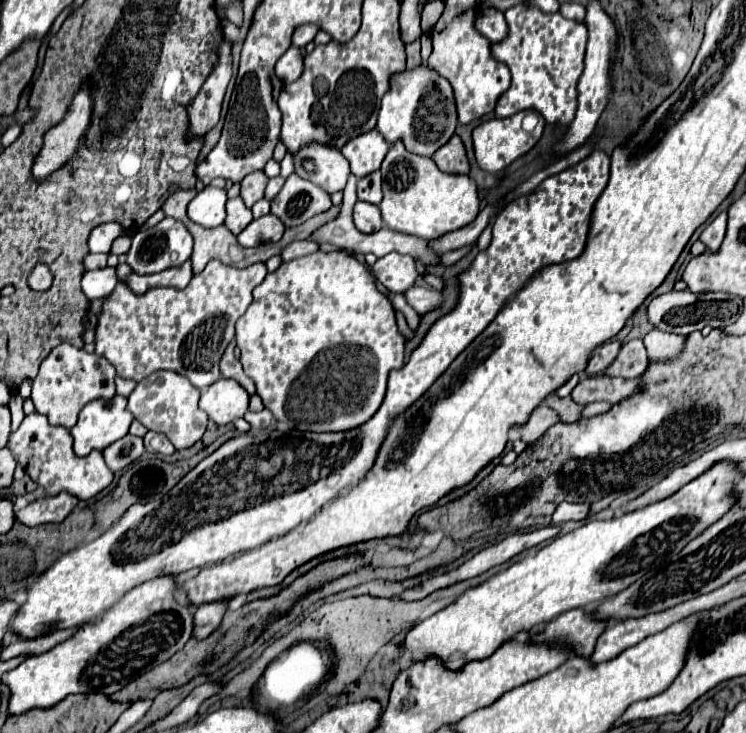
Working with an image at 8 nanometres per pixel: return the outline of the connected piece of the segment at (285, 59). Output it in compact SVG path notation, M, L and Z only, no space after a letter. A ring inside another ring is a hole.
M290 47L282 57L280 61L276 63L276 75L284 81L284 83L292 83L296 81L302 71L304 71L304 63L302 63L302 51L298 47Z

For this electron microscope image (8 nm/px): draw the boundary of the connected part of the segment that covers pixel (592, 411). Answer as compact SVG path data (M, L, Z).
M594 401L594 403L590 403L590 405L584 407L582 417L596 417L600 413L606 413L606 411L610 411L610 405L612 403L606 403L606 401Z

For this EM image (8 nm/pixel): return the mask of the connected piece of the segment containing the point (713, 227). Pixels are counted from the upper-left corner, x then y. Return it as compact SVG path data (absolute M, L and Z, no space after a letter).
M722 211L722 213L700 233L700 241L702 241L710 251L718 251L724 235L726 235L726 211Z

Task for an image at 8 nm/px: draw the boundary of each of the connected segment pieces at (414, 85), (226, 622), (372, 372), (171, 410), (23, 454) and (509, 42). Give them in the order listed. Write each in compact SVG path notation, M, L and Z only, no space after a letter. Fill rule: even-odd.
M418 67L392 77L390 91L382 97L376 129L388 143L396 143L400 139L406 151L422 157L432 157L438 147L450 141L456 125L458 117L450 83L438 77L436 71L430 71L428 67Z
M352 555L348 559L334 559L334 561L324 561L320 565L316 565L312 571L308 571L306 575L298 577L290 587L282 589L276 597L270 599L258 599L252 601L244 607L240 607L238 611L228 611L220 623L220 627L216 631L212 631L212 635L208 635L202 641L190 639L186 643L186 647L182 651L178 651L174 657L170 657L166 663L146 671L144 675L140 675L138 679L134 679L134 683L128 683L122 691L110 695L112 701L118 703L134 703L140 699L154 699L158 693L166 691L166 689L174 689L174 687L182 687L186 685L186 681L190 681L196 675L208 675L214 673L216 669L220 669L222 665L226 665L238 651L242 651L246 645L252 645L256 641L256 637L262 633L262 629L266 629L266 625L274 623L278 617L282 617L296 601L300 601L302 597L306 597L310 591L314 591L318 585L338 579L350 571L354 571L356 567L362 567L366 563L366 559L362 555Z
M334 251L334 253L310 253L298 259L292 259L288 263L282 263L274 273L268 273L266 279L254 289L254 301L246 309L246 313L240 317L236 323L236 341L240 349L240 363L244 367L244 373L254 381L256 393L262 397L262 403L266 409L272 411L274 419L284 423L288 429L298 429L298 431L314 431L314 433L334 433L334 431L350 431L350 427L360 427L360 423L366 423L378 407L384 401L386 395L386 381L388 373L392 369L400 369L404 365L404 343L406 339L398 331L396 317L394 317L394 307L388 301L388 297L378 289L378 283L372 275L372 271L356 261L354 257Z
M156 371L142 379L136 389L128 397L128 411L138 419L146 429L164 433L168 441L180 451L192 447L196 441L202 439L208 423L208 415L198 409L200 391L182 375L174 371Z
M38 413L26 415L20 429L12 433L8 449L16 457L18 465L22 465L22 469L30 475L30 479L40 487L44 487L48 495L58 495L60 491L68 491L70 495L88 501L94 495L98 495L102 489L106 489L114 479L114 473L106 467L100 451L92 451L88 457L78 457L72 451L72 437L68 429L50 425L46 415Z
M528 3L510 7L506 11L506 21L510 33L504 41L492 45L492 53L510 67L512 85L498 99L496 115L510 117L518 111L534 109L550 125L568 125L576 113L576 83L582 75L588 39L586 25L568 21L560 13L542 13Z

